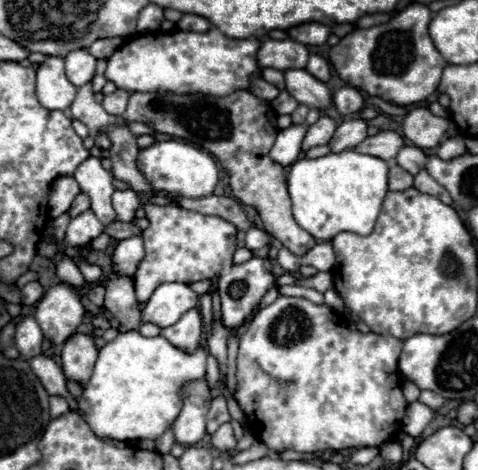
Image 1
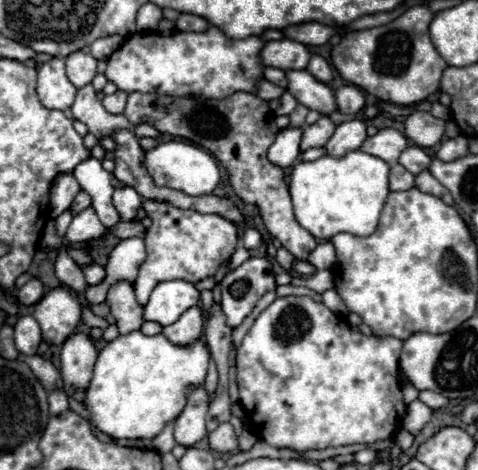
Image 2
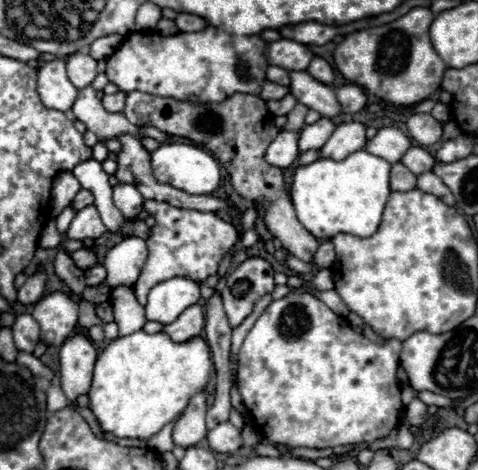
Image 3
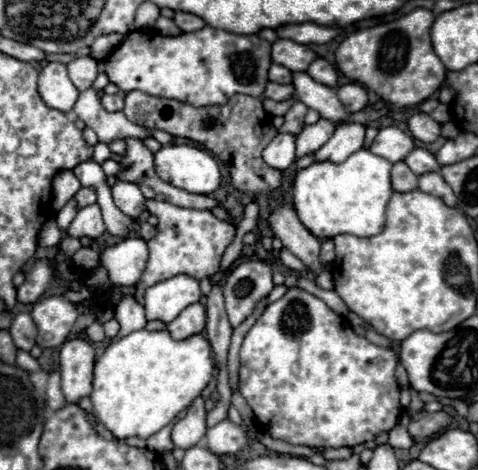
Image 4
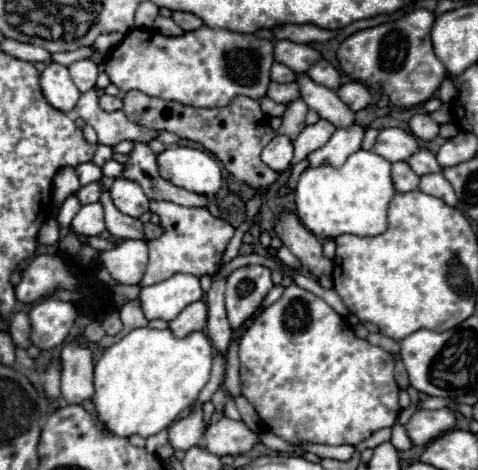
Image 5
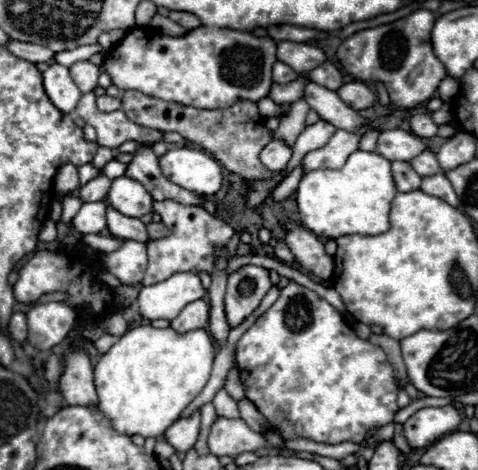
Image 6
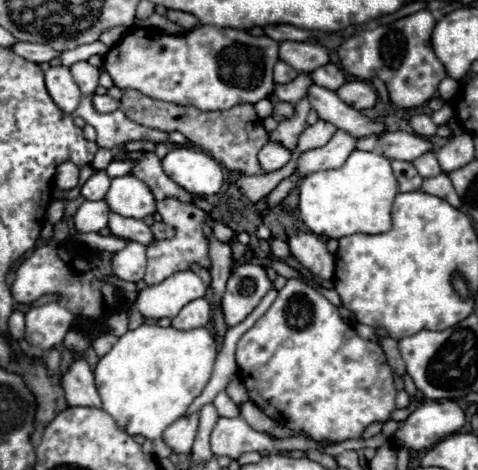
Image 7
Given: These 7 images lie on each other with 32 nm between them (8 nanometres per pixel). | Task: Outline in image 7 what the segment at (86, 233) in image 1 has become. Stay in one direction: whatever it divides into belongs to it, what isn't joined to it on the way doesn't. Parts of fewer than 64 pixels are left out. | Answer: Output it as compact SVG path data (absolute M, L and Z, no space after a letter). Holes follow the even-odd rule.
M86 200L74 214L74 228L78 232L100 232L108 224L108 204L106 200L90 202Z

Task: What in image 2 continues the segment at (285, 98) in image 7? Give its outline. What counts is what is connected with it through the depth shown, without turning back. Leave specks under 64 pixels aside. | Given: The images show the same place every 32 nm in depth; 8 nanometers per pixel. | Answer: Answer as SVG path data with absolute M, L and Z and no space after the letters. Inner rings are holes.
M260 80L258 82L258 88L256 88L256 96L260 96L262 100L274 100L274 98L280 98L284 90L278 88L276 84L268 82L268 80Z

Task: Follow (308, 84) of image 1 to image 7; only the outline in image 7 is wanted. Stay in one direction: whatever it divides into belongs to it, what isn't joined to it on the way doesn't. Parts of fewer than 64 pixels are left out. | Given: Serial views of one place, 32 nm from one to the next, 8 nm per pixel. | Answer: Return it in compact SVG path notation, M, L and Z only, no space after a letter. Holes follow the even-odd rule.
M312 84L308 88L308 102L312 104L312 108L318 112L318 116L330 124L334 124L340 130L346 130L348 134L362 138L368 134L382 134L384 132L384 124L372 122L370 118L366 118L364 114L360 114L358 110L354 110L352 106L344 104L336 92L326 90L322 86Z

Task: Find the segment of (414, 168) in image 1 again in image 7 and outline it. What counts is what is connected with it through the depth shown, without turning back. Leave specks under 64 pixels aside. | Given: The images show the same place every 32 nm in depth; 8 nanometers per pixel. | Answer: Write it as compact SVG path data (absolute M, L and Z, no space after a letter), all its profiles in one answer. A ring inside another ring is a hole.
M426 152L426 154L418 156L412 164L422 178L430 178L430 176L436 176L436 174L442 172L442 168L440 168L440 164L438 164L438 160L432 152Z

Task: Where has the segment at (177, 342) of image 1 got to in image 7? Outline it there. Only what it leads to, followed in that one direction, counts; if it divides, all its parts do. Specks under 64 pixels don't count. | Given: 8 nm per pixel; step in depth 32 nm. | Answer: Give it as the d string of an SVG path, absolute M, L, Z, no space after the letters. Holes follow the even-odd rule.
M204 298L192 300L186 304L180 314L172 320L172 326L176 330L194 330L210 324L210 304Z

